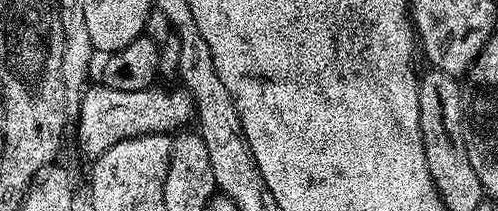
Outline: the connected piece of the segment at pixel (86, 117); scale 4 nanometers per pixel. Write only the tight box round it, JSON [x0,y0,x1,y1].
[78,84,195,160]

